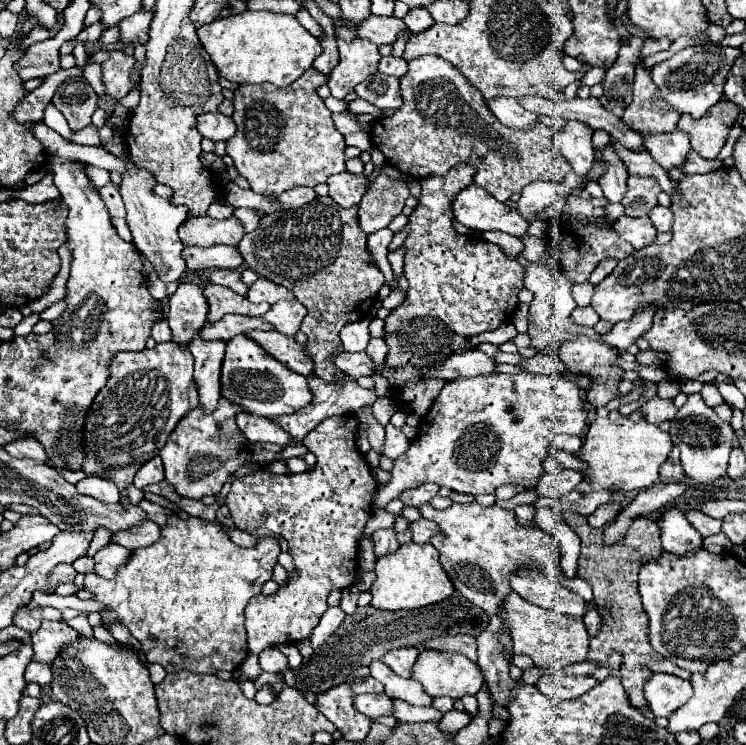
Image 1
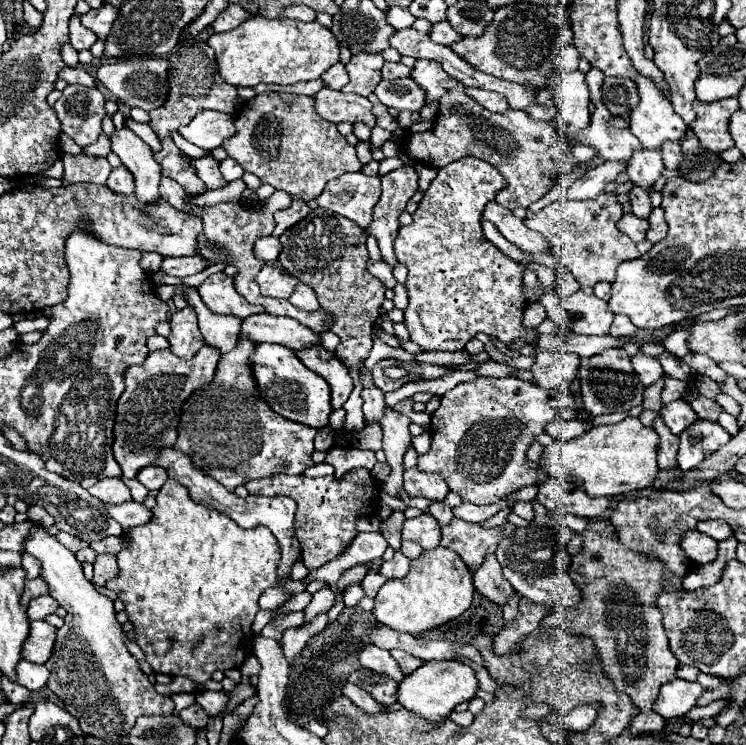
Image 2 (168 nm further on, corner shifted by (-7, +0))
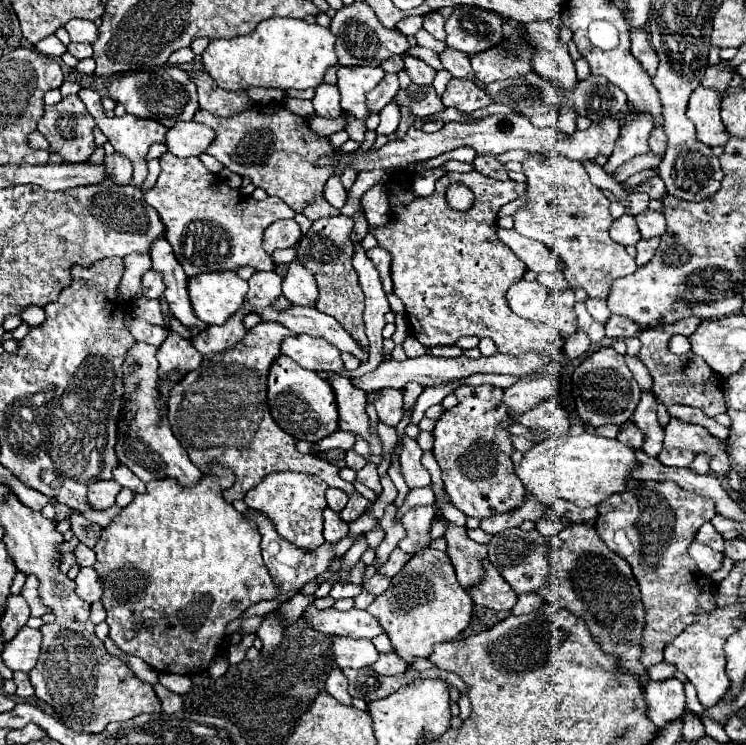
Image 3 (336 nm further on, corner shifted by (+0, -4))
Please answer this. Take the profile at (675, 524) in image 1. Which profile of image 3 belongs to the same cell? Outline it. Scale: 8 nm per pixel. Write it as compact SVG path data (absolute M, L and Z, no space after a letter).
M695 541L689 547L689 557L697 563L697 569L705 575L717 571L721 567L721 561L723 561L723 553L717 553L711 547L705 547L705 545L695 543Z

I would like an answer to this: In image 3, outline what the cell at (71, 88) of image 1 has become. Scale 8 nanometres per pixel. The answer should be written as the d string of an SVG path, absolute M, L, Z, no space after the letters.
M67 95L57 105L51 105L51 107L45 105L45 115L41 117L37 131L51 143L51 151L57 151L63 157L63 161L85 163L89 155L95 151L93 127L95 127L95 121L91 119L81 99L77 95Z

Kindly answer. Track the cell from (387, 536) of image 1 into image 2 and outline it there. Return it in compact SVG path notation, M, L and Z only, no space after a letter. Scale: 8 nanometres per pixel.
M400 551L394 553L394 557L390 561L384 561L380 573L386 579L402 579L410 569L410 559L404 559L404 555Z

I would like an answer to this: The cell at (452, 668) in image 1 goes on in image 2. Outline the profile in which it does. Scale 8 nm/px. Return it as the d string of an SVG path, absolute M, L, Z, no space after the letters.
M426 661L422 667L418 667L414 673L406 675L400 681L396 691L396 701L406 711L426 719L434 727L440 725L444 719L448 719L458 703L470 701L476 695L476 691L478 691L478 679L468 665L458 661Z

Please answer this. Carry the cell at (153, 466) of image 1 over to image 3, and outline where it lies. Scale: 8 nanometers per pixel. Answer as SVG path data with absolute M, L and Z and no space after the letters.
M119 465L119 467L113 471L113 479L115 479L121 487L127 487L127 489L131 489L131 491L135 491L135 493L145 493L145 491L147 491L145 483L143 483L141 479L137 479L137 475L133 475L133 471L129 471L129 469L123 467L123 465Z

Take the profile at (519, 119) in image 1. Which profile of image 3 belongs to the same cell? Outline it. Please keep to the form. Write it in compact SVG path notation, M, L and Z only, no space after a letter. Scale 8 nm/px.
M451 79L441 99L445 107L457 107L467 113L489 107L493 103L493 99L489 99L485 91L481 91L473 81L465 81L465 79Z

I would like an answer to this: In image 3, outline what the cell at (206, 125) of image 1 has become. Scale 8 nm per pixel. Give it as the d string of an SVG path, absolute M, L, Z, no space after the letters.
M181 121L167 131L167 149L179 157L201 155L215 139L215 131L197 121Z

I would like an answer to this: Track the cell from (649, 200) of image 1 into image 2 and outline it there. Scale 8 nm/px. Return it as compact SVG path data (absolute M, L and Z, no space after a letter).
M640 149L632 153L632 159L628 161L628 175L630 181L638 187L650 189L652 183L660 177L660 171L664 169L661 149Z

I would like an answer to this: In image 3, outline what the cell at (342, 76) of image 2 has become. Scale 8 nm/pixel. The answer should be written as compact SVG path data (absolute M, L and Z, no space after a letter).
M321 83L321 87L315 87L313 107L315 107L315 113L321 117L339 117L341 105L339 105L339 95L337 95L337 85Z

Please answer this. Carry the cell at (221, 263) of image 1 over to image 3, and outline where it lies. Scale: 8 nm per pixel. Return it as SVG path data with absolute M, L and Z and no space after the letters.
M147 271L143 275L143 295L151 297L151 299L159 299L163 297L165 291L165 283L161 281L161 275L157 275L157 271Z

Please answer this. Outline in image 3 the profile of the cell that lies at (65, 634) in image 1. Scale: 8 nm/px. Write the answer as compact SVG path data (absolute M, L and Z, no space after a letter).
M21 627L19 633L9 643L5 643L3 663L11 671L29 673L37 665L39 651L41 651L41 631L31 627Z

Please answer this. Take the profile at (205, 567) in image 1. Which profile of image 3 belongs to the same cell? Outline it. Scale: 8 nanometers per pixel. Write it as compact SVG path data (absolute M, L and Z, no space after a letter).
M217 467L211 475L203 475L203 479L191 487L191 489L183 489L175 479L163 479L163 481L151 481L147 483L147 493L145 495L135 495L135 499L123 507L123 511L103 529L103 535L99 539L99 543L93 547L93 551L97 553L97 561L95 561L95 569L103 581L103 597L101 603L107 609L107 623L111 627L109 637L115 641L115 645L119 649L123 649L129 655L137 655L141 657L151 669L159 671L159 673L179 673L179 675L193 675L193 673L203 673L209 669L209 665L227 651L229 647L229 639L225 635L227 625L237 619L251 603L263 601L263 599L273 599L277 595L277 589L273 585L273 579L261 559L261 535L255 529L253 521L243 519L241 515L237 515L237 511L233 509L231 503L227 503L221 495L221 487L229 487L233 485L233 475L229 471L225 471L223 467Z

